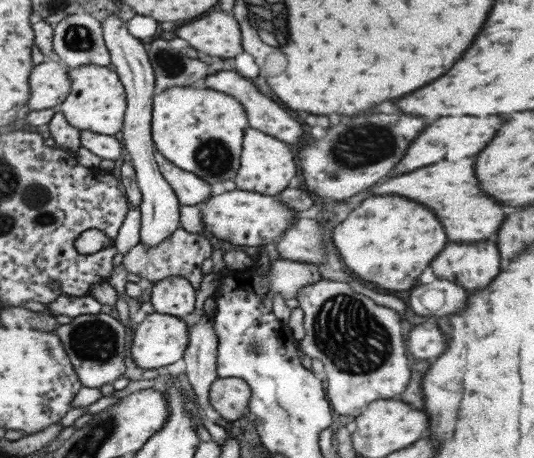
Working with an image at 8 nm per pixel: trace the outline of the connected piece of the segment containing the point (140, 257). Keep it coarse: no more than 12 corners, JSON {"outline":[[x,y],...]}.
{"outline":[[179,227],[153,248],[123,256],[126,272],[153,284],[169,276],[196,292],[210,258],[203,234]]}

